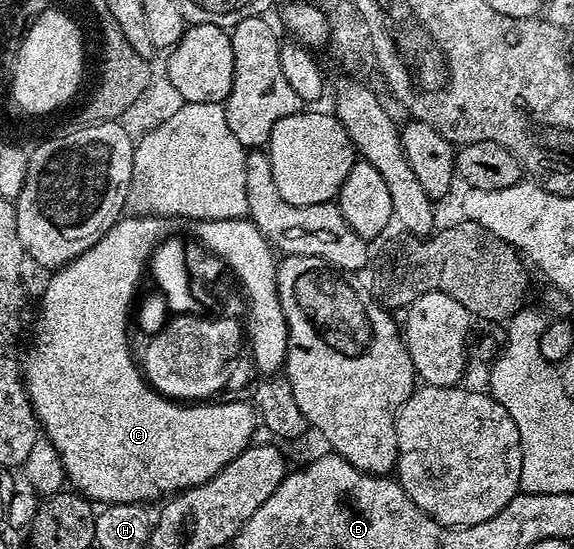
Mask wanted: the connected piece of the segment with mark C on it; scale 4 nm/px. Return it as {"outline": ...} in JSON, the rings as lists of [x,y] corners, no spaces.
{"outline":[[[123,216],[119,222],[105,234],[88,252],[84,252],[76,260],[72,260],[66,266],[57,267],[54,274],[46,282],[46,287],[42,290],[42,307],[38,310],[38,323],[34,326],[34,347],[30,350],[30,355],[24,358],[24,381],[26,383],[26,394],[30,398],[30,403],[34,409],[34,415],[38,417],[38,425],[45,441],[50,442],[56,448],[56,452],[62,461],[62,467],[66,473],[66,482],[69,483],[77,493],[83,498],[89,498],[94,504],[111,503],[139,503],[149,504],[157,498],[165,499],[175,492],[181,492],[190,489],[191,486],[199,486],[220,468],[224,468],[240,452],[244,452],[247,446],[254,442],[254,431],[256,429],[256,411],[249,401],[246,402],[222,402],[219,406],[206,406],[210,404],[179,404],[177,401],[168,397],[163,397],[158,393],[143,375],[139,363],[134,363],[134,358],[130,355],[130,346],[126,343],[126,317],[130,318],[132,314],[132,304],[130,301],[134,298],[134,293],[138,290],[138,281],[147,269],[150,261],[150,255],[157,248],[159,242],[167,237],[168,226],[167,219],[161,216],[138,216],[142,218],[130,218]]]}

